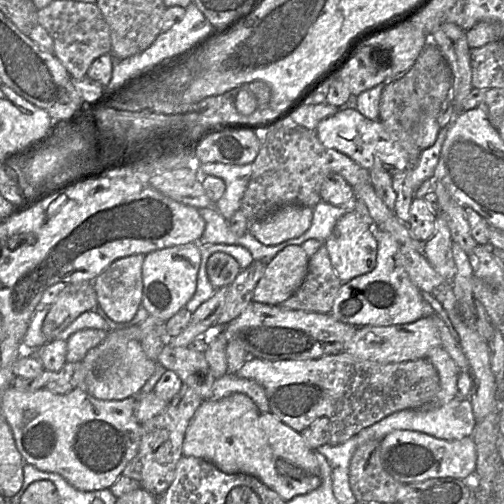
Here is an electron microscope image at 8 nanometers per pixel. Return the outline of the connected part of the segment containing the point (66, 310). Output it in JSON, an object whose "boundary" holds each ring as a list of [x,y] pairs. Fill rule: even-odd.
{"boundary":[[[93,281],[67,284],[50,306],[43,323],[47,342],[55,340],[79,315],[98,307]]]}

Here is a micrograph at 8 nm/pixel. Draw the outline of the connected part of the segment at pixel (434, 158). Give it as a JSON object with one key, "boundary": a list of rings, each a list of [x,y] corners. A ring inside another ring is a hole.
{"boundary":[[[449,126],[440,128],[433,145],[421,151],[416,165],[406,175],[405,184],[413,190],[416,190],[426,179],[433,177],[448,128]]]}

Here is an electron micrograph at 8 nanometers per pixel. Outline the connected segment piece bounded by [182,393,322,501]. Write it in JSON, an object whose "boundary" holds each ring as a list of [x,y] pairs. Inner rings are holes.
{"boundary":[[[235,393],[220,400],[201,403],[186,430],[183,455],[206,460],[226,474],[248,474],[274,490],[284,501],[307,494],[322,483],[316,451],[310,449],[302,435],[283,423],[274,414],[262,412],[245,394]]]}

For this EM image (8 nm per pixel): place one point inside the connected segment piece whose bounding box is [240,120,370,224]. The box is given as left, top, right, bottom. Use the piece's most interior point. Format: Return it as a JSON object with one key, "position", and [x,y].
{"position":[292,163]}

